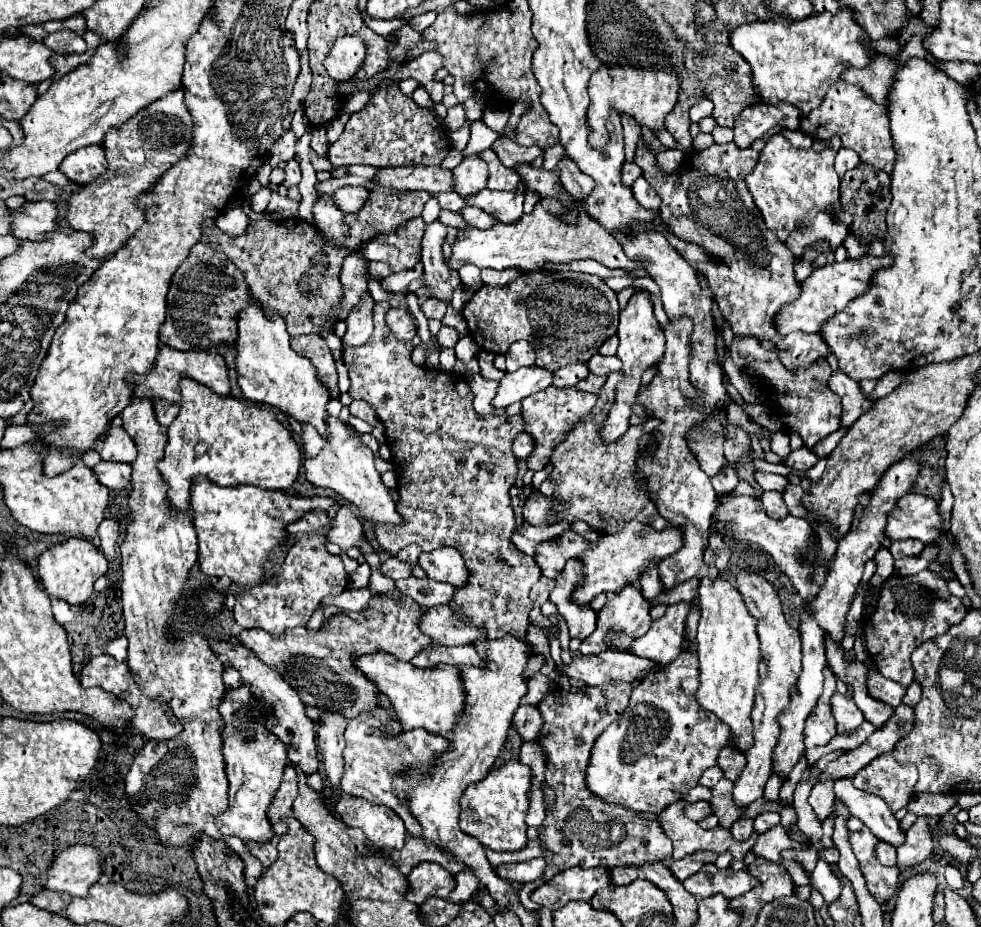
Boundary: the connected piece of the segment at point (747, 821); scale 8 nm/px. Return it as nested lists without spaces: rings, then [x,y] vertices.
[[[741,818],[731,826],[731,834],[735,840],[745,842],[753,834],[753,820],[751,818]]]

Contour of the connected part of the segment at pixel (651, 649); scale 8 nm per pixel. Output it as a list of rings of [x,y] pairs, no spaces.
[[[685,602],[667,606],[665,616],[655,620],[653,628],[649,628],[645,636],[633,640],[629,652],[653,660],[657,668],[671,664],[681,654],[683,648],[687,614],[689,614],[689,604]]]

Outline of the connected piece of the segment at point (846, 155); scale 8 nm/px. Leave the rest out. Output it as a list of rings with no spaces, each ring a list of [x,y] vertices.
[[[839,148],[837,152],[837,158],[835,158],[835,170],[839,176],[843,176],[847,170],[853,170],[857,164],[859,164],[859,156],[851,150],[851,148]]]

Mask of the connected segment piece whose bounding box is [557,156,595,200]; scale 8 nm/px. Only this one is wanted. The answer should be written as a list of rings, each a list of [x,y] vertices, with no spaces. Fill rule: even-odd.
[[[561,158],[557,162],[557,170],[559,170],[559,178],[561,178],[561,184],[567,188],[567,192],[571,192],[571,196],[575,198],[585,198],[591,190],[593,190],[593,180],[589,176],[585,176],[577,164],[571,160],[571,158]]]

